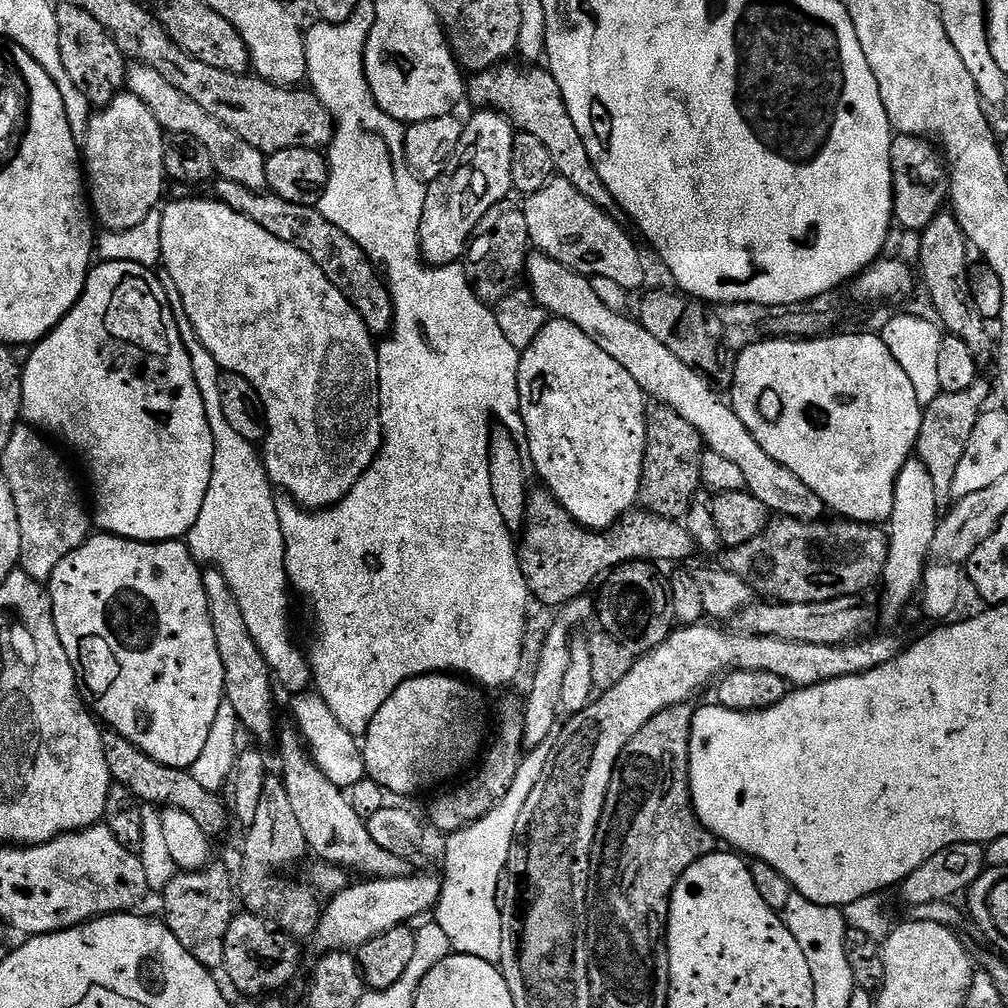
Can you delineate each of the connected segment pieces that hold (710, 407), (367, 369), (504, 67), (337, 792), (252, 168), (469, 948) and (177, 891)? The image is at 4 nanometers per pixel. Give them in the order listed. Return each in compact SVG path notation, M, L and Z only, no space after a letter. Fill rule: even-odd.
M537 252L528 257L525 277L529 280L529 291L532 291L535 300L549 315L578 326L592 342L609 354L610 358L629 371L647 397L677 411L686 422L698 430L711 452L723 454L729 462L735 462L741 468L742 474L746 474L746 491L754 494L758 502L766 505L769 513L777 517L789 516L795 520L813 522L823 517L820 515L825 515L822 498L818 498L818 494L814 494L814 490L810 490L810 486L806 486L806 482L802 482L798 474L790 474L786 466L774 462L774 458L770 458L770 454L766 454L766 450L758 446L754 434L746 430L742 418L738 418L731 403L725 397L723 400L720 397L723 395L717 389L711 388L690 366L679 361L658 338L654 338L654 334L641 326L637 319L630 319L629 315L616 313L605 306L591 288L589 277L571 271L544 253Z
M209 198L209 200L176 200L176 201L174 201L174 202L173 202L173 204L168 204L168 205L166 205L166 204L167 204L167 203L165 203L165 204L164 204L164 205L163 205L163 208L162 208L162 268L165 268L165 270L166 270L166 271L168 271L168 276L169 276L169 277L168 277L168 276L167 276L167 279L168 279L168 280L169 280L169 281L170 281L170 284L171 284L171 280L170 280L170 279L172 279L172 284L173 284L173 285L172 285L172 284L171 284L171 287L172 287L172 288L173 288L173 289L174 289L174 292L175 292L175 288L174 288L174 287L176 287L176 292L177 292L177 294L178 294L178 295L180 295L180 304L179 304L179 307L180 307L180 308L181 308L181 309L182 309L182 311L183 311L183 312L184 312L184 313L185 313L185 314L186 314L186 318L190 318L190 322L191 322L191 324L192 324L192 325L194 325L194 330L195 330L195 332L196 332L196 333L198 333L198 338L202 338L202 346L206 346L206 350L210 350L210 354L214 354L214 362L218 362L218 366L219 366L219 367L220 367L220 368L221 368L221 370L223 370L223 371L224 371L224 372L233 372L233 373L234 373L234 374L238 374L238 375L239 375L239 376L241 376L241 377L242 377L242 378L246 378L246 382L250 382L250 386L254 386L254 390L255 390L255 391L256 391L256 393L257 393L257 394L258 394L258 398L259 398L259 399L260 399L260 401L261 401L261 402L262 402L262 406L263 406L263 407L264 407L264 417L265 417L265 418L266 418L266 422L267 422L267 423L268 423L268 431L267 431L267 432L265 432L265 434L264 434L264 439L263 439L263 441L262 441L262 459L263 459L263 461L264 461L264 468L265 468L265 469L266 469L266 471L268 471L268 478L269 478L269 480L271 480L271 481L272 481L272 483L273 483L273 485L275 485L275 487L276 487L276 488L277 488L277 489L279 489L279 491L280 491L280 492L281 492L281 493L284 493L284 494L287 494L287 495L289 495L289 496L291 496L291 497L292 497L292 499L293 499L293 500L295 500L295 501L296 501L296 503L297 503L297 504L299 504L299 505L300 505L300 507L301 507L301 508L307 508L307 509L309 509L309 510L323 510L323 509L325 509L325 508L335 508L335 507L336 507L336 505L337 505L337 504L339 504L339 502L340 502L340 500L341 500L341 499L342 499L342 498L346 498L346 497L347 497L347 496L348 496L348 495L349 495L349 494L350 494L350 490L354 490L354 486L355 486L355 485L356 485L356 483L357 483L357 482L358 482L358 478L362 478L362 474L366 474L366 470L367 470L367 469L368 469L368 468L369 468L369 466L371 466L371 465L372 465L372 463L373 463L373 462L374 462L374 458L375 458L375 457L376 457L376 455L378 455L378 453L379 453L379 452L380 452L380 446L381 446L381 444L382 444L382 443L383 443L383 441L384 441L384 431L383 431L383 430L382 430L382 426L381 426L381 425L380 425L380 383L379 383L379 382L378 382L378 344L377 344L377 341L376 341L376 340L375 340L375 339L374 339L374 337L373 337L373 335L372 335L372 332L371 332L371 330L369 330L369 328L368 328L368 327L367 327L367 326L366 326L366 322L362 322L362 314L358 314L358 310L354 310L354 306L350 306L350 302L349 302L349 301L348 301L348 300L347 300L347 298L346 298L346 297L344 297L344 295L343 295L343 294L342 294L342 290L338 290L338 289L337 289L337 288L336 288L336 287L335 287L335 286L334 286L334 282L330 282L330 278L326 278L326 274L322 274L322 270L318 270L318 266L317 266L317 265L316 265L316 263L314 263L314 261L313 261L313 260L312 260L312 259L310 259L310 257L308 257L308 256L307 256L307 255L306 255L306 254L302 254L302 250L298 250L298 246L290 246L290 242L282 242L282 238L274 238L274 234L269 234L269 232L267 232L267 231L266 231L266 230L262 230L262 226L258 226L258 222L250 222L250 218L246 218L246 217L245 217L245 216L243 216L243 215L242 215L242 214L238 214L238 213L237 213L237 212L235 212L235 211L234 211L234 210L230 210L230 206L226 206L226 205L225 205L225 204L224 204L224 203L222 203L222 202L221 202L221 200L218 200L218 199L215 199L215 198Z
M505 62L494 68L469 75L466 80L466 100L476 110L501 112L508 117L519 131L534 134L546 150L550 150L550 158L554 158L554 166L559 179L570 182L578 194L590 198L594 206L598 206L609 214L617 211L616 200L606 190L602 178L598 178L598 170L594 170L594 162L590 162L590 154L586 154L586 142L582 142L582 134L578 134L578 126L574 126L574 118L570 118L570 110L566 110L566 102L562 98L562 90L558 90L558 82L544 66L528 66Z
M295 727L281 731L278 736L280 740L280 768L286 794L289 795L291 807L295 811L299 825L302 826L303 833L306 834L308 851L312 856L316 855L317 861L332 864L335 868L342 868L349 874L355 874L360 878L375 878L377 880L389 880L390 878L402 878L413 875L414 868L409 861L398 858L396 854L390 854L388 850L382 850L374 838L370 838L370 830L365 820L358 814L354 814L354 806L350 806L345 789L336 786L330 778L326 776L312 759L309 749L303 739L298 735Z
M146 62L131 65L128 68L128 79L126 88L129 93L136 95L149 108L150 113L161 124L165 133L177 136L186 134L190 138L198 138L202 146L206 146L206 151L210 154L210 162L214 162L214 173L219 179L238 182L238 186L246 186L255 192L263 192L268 187L266 182L266 156L259 152L250 142L238 138L234 130L222 126L214 114L202 110L198 102L190 102L182 90L174 90L158 70L154 70Z
M560 717L554 720L550 726L549 733L541 745L529 749L521 759L518 773L515 774L514 782L510 790L506 792L506 798L502 798L492 807L485 816L478 818L478 822L467 824L462 830L451 833L447 837L448 845L444 848L444 872L442 871L442 883L440 886L440 901L434 909L434 923L442 926L446 938L450 938L453 953L462 956L473 956L482 958L486 962L499 965L502 958L502 918L500 910L502 907L502 881L508 870L508 859L510 858L510 846L514 842L514 826L518 826L518 818L530 798L531 792L544 774L544 769L550 761L550 757L564 731L567 719Z
M209 863L206 868L199 868L197 872L180 872L163 890L164 899L163 923L186 946L194 958L203 968L220 970L224 967L226 954L226 930L230 930L230 922L234 915L232 903L238 900L234 891L233 873L228 873L224 864Z

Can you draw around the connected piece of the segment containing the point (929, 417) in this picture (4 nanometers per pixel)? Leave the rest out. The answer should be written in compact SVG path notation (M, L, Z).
M977 378L970 390L958 394L946 394L941 392L934 402L930 402L924 408L922 418L922 430L918 434L915 455L926 466L930 478L934 478L934 494L938 494L938 510L941 514L947 513L954 503L952 487L954 486L954 474L958 470L958 462L966 454L966 445L970 442L970 434L974 434L974 426L978 422L980 413L985 411L988 395L994 392L994 388Z

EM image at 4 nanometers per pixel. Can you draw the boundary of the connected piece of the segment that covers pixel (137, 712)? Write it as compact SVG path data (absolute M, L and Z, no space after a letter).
M92 534L84 545L78 550L74 550L70 554L66 554L66 558L62 558L62 562L58 562L58 570L54 570L51 580L47 581L46 587L48 594L52 598L52 613L54 614L54 626L58 630L58 638L62 638L62 646L66 650L66 654L70 658L70 662L76 671L76 679L80 686L80 697L84 699L84 703L89 709L111 731L117 732L122 738L126 738L126 742L130 742L138 750L142 750L142 754L146 754L150 758L154 758L154 762L158 762L162 766L170 766L171 768L191 769L194 762L198 762L198 754L202 754L203 748L206 746L206 738L210 738L210 726L214 726L214 718L218 718L218 710L225 703L224 694L224 663L222 657L218 655L218 642L214 642L214 626L210 622L210 614L208 613L208 603L206 602L206 590L204 589L204 572L201 565L197 564L195 558L190 554L187 543L180 540L162 540L159 542L145 542L142 540L123 540L121 536L111 534Z

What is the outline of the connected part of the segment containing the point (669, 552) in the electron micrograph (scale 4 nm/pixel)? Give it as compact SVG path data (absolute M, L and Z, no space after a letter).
M533 491L528 498L528 517L522 529L524 544L522 540L518 555L531 599L535 603L537 600L545 604L551 610L559 610L585 595L589 591L588 587L592 583L595 585L602 574L622 564L630 564L634 560L688 560L694 553L692 539L683 523L664 520L647 510L633 510L621 516L613 528L594 532L577 524L572 515L552 497L551 492L539 491Z

